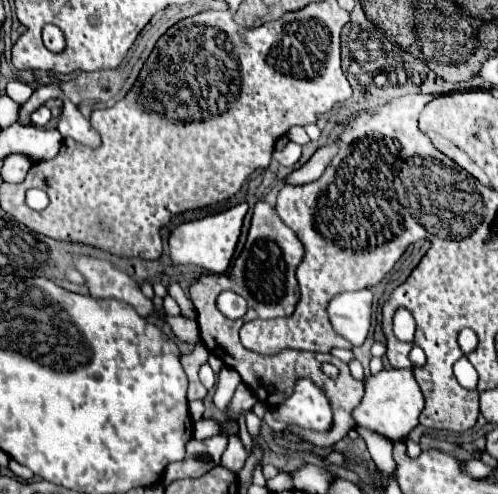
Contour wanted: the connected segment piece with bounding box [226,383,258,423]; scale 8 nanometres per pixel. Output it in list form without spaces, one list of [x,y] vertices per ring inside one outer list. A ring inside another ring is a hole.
[[[240,383],[240,385],[236,387],[236,393],[234,393],[234,397],[232,397],[232,401],[230,401],[230,407],[228,407],[228,411],[226,411],[226,421],[234,421],[234,423],[236,423],[238,417],[240,417],[240,413],[248,411],[256,401],[258,401],[256,395],[254,395],[244,383]]]

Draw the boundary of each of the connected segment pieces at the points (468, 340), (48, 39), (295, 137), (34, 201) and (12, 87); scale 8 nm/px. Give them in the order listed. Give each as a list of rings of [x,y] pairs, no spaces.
[[[465,328],[458,336],[458,343],[461,350],[468,354],[474,351],[478,345],[478,338],[473,330]]]
[[[44,25],[42,29],[42,41],[48,49],[54,49],[54,53],[60,53],[64,51],[66,47],[66,41],[64,41],[64,33],[60,27],[56,25]]]
[[[300,125],[290,127],[290,131],[288,131],[288,139],[294,141],[294,143],[298,143],[298,145],[306,145],[306,143],[310,141],[310,137],[308,137],[306,131],[304,131],[304,127],[300,127]]]
[[[30,189],[26,193],[26,203],[32,209],[42,210],[48,205],[49,199],[45,191]]]
[[[12,79],[12,81],[8,81],[6,85],[6,94],[20,104],[25,103],[33,92],[34,89],[32,89],[30,85],[26,85],[26,83],[18,81],[18,79]]]

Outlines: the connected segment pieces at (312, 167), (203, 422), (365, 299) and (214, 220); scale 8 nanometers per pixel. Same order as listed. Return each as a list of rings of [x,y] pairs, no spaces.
[[[330,143],[330,145],[324,145],[320,147],[306,165],[302,165],[300,169],[296,169],[294,173],[290,173],[286,177],[286,183],[296,183],[296,185],[302,185],[302,183],[308,183],[308,181],[316,181],[324,169],[328,167],[328,161],[332,161],[332,157],[336,155],[336,145]]]
[[[200,419],[194,423],[194,439],[208,439],[212,435],[218,435],[220,423],[218,421],[210,421],[210,419]]]
[[[350,291],[336,295],[328,305],[332,327],[346,337],[352,345],[360,347],[370,329],[372,317],[372,291]]]
[[[240,203],[232,209],[214,213],[214,215],[206,215],[202,219],[194,219],[194,221],[186,221],[182,225],[178,225],[176,229],[172,229],[170,233],[170,253],[172,253],[172,261],[176,265],[196,265],[202,267],[210,273],[226,273],[240,231],[242,231],[242,219],[248,211],[248,203]]]

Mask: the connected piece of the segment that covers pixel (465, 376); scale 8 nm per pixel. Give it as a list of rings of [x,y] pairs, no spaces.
[[[463,357],[454,364],[453,373],[458,382],[464,388],[466,389],[476,388],[478,382],[478,374],[473,365],[468,361],[467,358]]]

